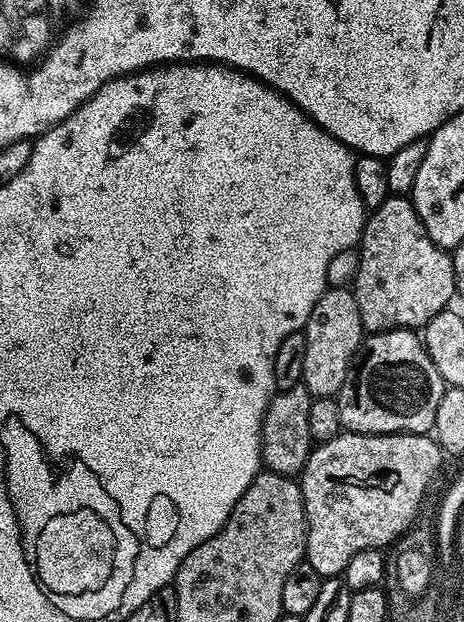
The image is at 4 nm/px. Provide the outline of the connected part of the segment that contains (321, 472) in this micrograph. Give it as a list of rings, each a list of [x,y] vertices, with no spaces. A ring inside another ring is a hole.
[[[342,432],[330,442],[314,445],[305,469],[299,475],[305,501],[304,561],[321,574],[322,579],[344,575],[347,564],[358,552],[381,550],[389,546],[409,525],[425,498],[425,489],[433,473],[441,466],[443,451],[436,437],[429,434],[354,434]]]

